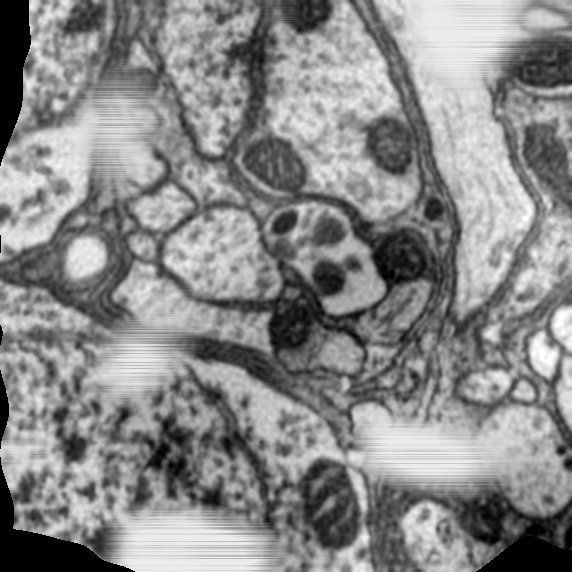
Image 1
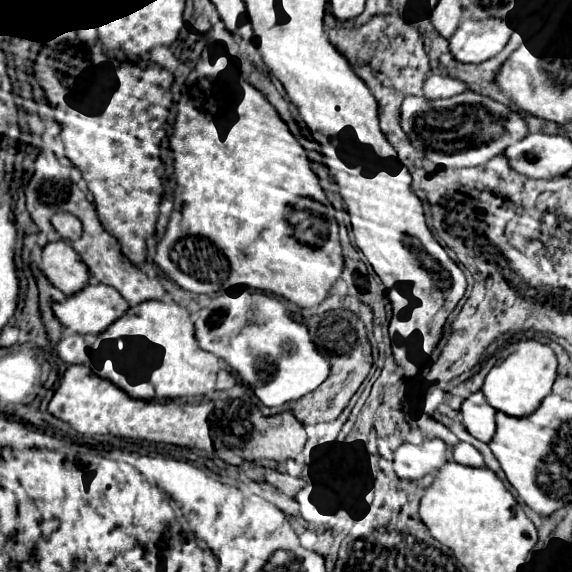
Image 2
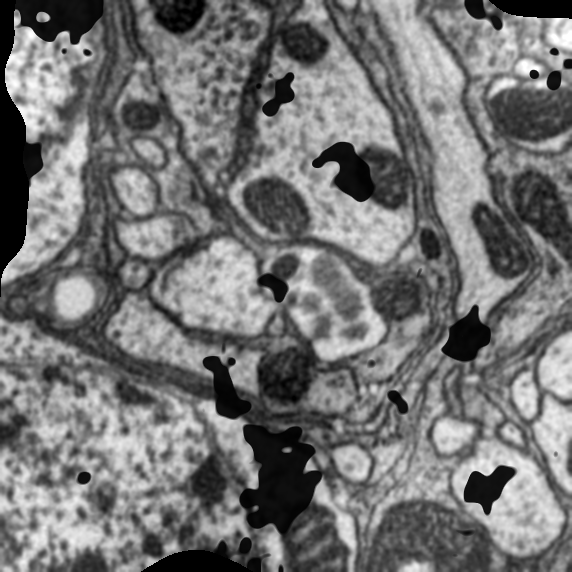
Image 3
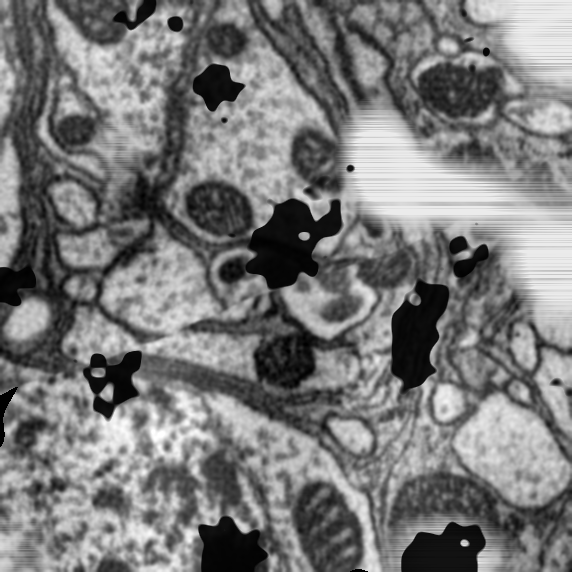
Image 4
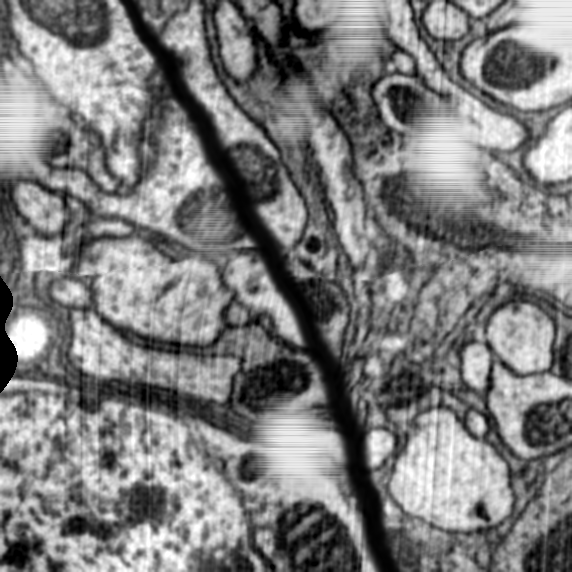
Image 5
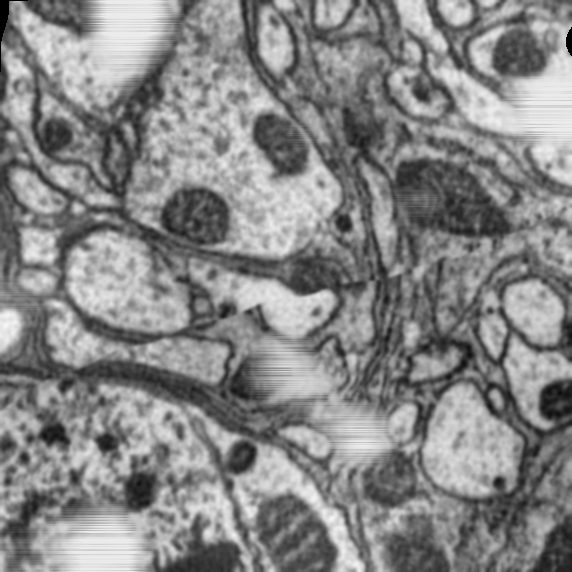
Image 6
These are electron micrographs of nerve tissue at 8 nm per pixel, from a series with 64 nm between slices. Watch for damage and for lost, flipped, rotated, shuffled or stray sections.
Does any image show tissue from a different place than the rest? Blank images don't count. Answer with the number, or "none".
none

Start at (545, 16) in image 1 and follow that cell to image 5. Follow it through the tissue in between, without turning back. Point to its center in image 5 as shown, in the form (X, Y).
(406, 64)

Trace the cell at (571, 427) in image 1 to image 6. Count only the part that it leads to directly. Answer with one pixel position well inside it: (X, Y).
(550, 391)

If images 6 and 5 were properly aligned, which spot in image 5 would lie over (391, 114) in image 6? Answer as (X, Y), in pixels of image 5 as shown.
(371, 127)

